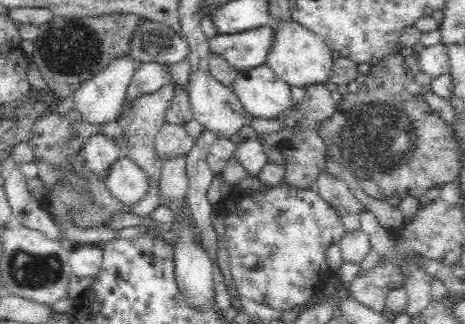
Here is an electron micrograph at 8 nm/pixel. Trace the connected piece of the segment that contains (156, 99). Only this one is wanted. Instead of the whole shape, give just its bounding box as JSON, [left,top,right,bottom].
[119,82,176,185]

